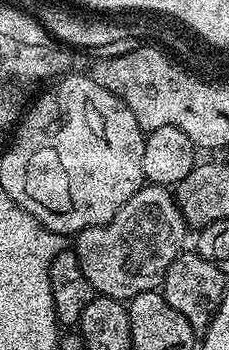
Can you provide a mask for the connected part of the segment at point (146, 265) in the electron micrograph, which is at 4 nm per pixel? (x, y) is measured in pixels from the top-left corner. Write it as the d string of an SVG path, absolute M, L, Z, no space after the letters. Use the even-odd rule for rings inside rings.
M144 183L110 222L78 233L73 251L79 255L81 270L85 270L85 278L89 278L98 295L129 302L137 294L156 291L162 285L169 266L184 251L183 239L187 235L189 229L172 189Z

